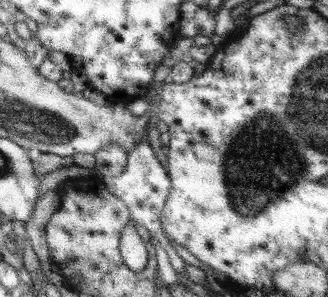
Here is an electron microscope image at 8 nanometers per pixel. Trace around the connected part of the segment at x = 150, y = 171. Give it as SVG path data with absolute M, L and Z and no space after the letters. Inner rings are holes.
M145 132L145 140L141 140L141 144L137 144L131 152L128 153L127 164L125 170L114 178L104 178L106 188L109 192L114 193L128 209L131 210L133 221L136 224L146 227L150 232L150 235L154 237L157 242L166 250L168 259L172 264L172 267L177 273L182 273L187 278L184 271L185 261L181 259L175 248L169 242L169 238L165 236L162 230L162 224L160 223L161 212L167 201L167 195L169 194L170 176L166 171L166 167L163 167L159 163L159 159L155 156L151 144L149 144L148 132Z

